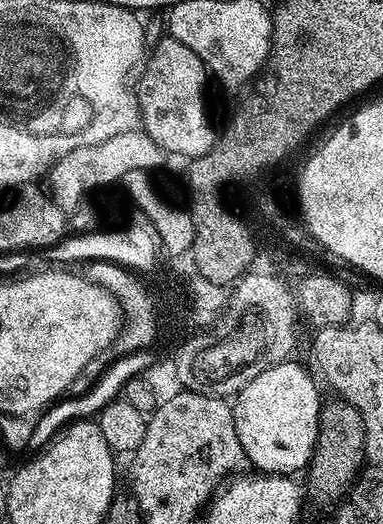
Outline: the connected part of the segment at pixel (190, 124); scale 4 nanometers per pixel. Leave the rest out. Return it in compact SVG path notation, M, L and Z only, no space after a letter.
M163 36L158 46L147 57L145 70L141 73L141 85L137 89L137 98L141 104L141 122L144 132L149 134L150 139L156 143L166 154L178 153L184 159L202 157L204 153L213 150L219 136L218 130L213 130L213 121L209 118L209 97L205 92L211 86L211 74L205 68L203 59L191 51L191 47L183 47L179 39Z

